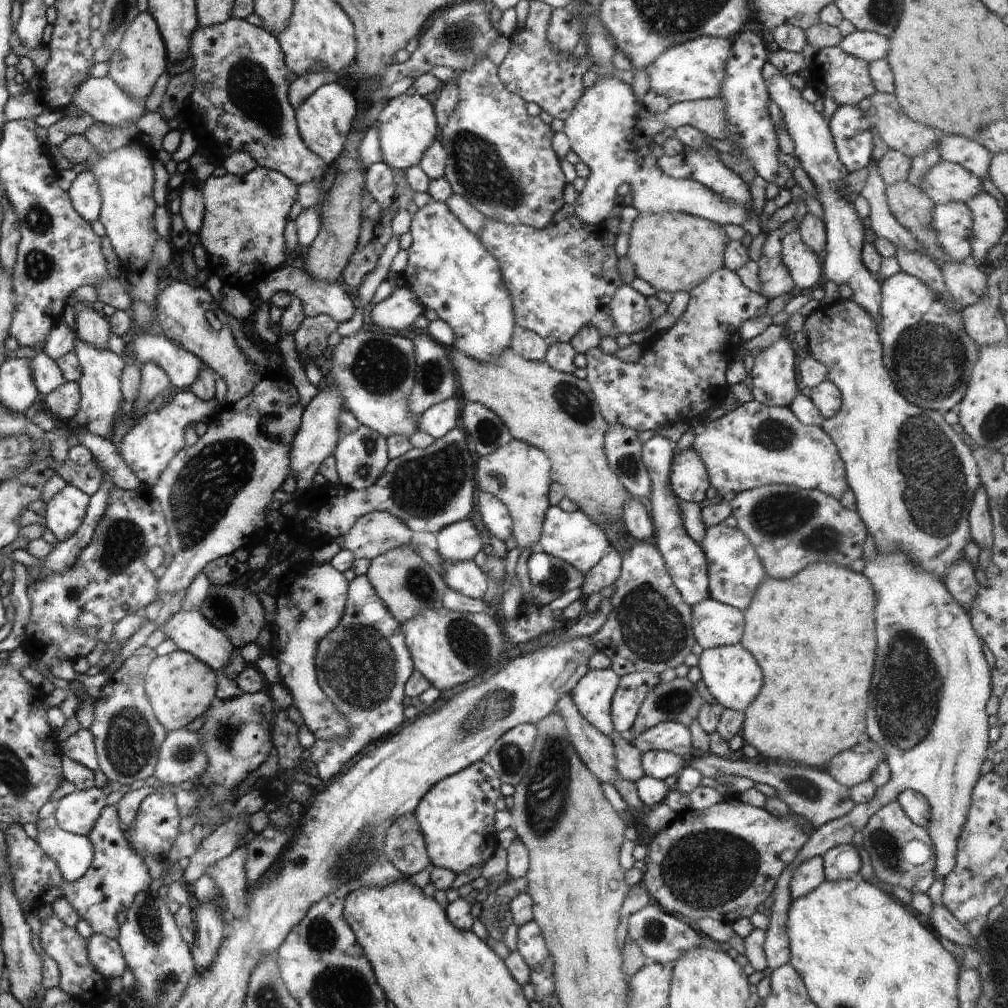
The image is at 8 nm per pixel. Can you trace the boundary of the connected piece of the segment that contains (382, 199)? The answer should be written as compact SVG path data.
M385 162L374 163L365 170L365 190L373 198L375 208L388 209L394 202L395 179L392 168Z

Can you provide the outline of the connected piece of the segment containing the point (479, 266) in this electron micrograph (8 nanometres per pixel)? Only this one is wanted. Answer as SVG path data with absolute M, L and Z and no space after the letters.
M435 201L426 204L412 215L412 245L406 269L401 274L402 283L410 289L419 300L424 310L434 310L438 316L450 324L454 331L452 347L456 351L478 362L494 363L499 356L511 346L516 332L511 294L504 284L501 268L497 258L484 248L478 236L470 232L443 202Z

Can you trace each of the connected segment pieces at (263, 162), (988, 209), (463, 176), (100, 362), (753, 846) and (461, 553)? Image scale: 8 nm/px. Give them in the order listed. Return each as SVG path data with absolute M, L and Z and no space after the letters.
M232 16L217 25L196 27L189 49L190 56L195 60L192 68L195 74L195 89L188 98L188 108L198 108L200 114L204 114L208 136L214 132L213 138L220 144L226 144L231 152L247 152L257 162L258 167L281 172L297 187L324 174L327 164L304 144L300 136L295 108L289 101L290 83L286 76L290 70L274 34L248 23L246 19Z
M978 193L966 203L973 214L973 227L971 232L970 261L976 264L987 263L988 251L1000 242L1000 238L1006 232L1006 210L998 205L998 201L990 193Z
M488 56L485 59L478 61L471 69L460 72L457 89L459 92L459 101L454 109L454 112L450 115L447 125L440 130L439 139L446 151L447 157L445 160L445 176L446 180L450 182L450 186L453 190L453 194L457 194L465 198L478 212L481 212L486 218L494 219L506 224L515 225L528 225L535 229L543 229L564 205L563 192L567 185L564 173L560 169L561 161L556 156L554 149L552 148L552 139L554 132L550 125L547 125L540 119L540 117L533 117L526 111L526 102L523 98L520 98L517 94L510 92L504 83L498 76L496 66Z
M78 338L75 340L73 351L81 366L81 375L77 380L81 399L74 420L82 429L99 437L110 438L110 432L113 432L114 416L118 410L122 412L120 404L122 404L123 394L120 394L120 374L123 374L124 362L120 356L108 352L108 349L93 347Z
M738 799L732 801L723 801L709 806L707 809L694 809L689 808L681 813L678 813L674 822L664 828L654 836L654 839L650 841L649 848L646 856L646 871L643 872L644 886L647 888L647 892L653 902L660 905L664 911L671 915L680 914L680 916L686 916L686 918L694 918L694 920L700 920L706 916L714 918L714 920L720 920L733 924L738 919L749 918L754 912L756 907L764 903L764 900L773 894L774 887L776 886L778 877L783 873L783 870L795 859L796 853L802 845L809 839L811 832L814 830L806 829L798 825L796 816L790 814L788 817L779 817L770 814L763 806L755 807L746 803L740 802Z
M472 517L443 528L437 538L437 552L446 563L469 561L484 548Z

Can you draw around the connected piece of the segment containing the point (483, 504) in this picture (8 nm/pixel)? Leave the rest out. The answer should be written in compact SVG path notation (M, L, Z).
M481 490L478 494L480 519L488 530L504 542L513 535L513 520L504 503L493 494Z

